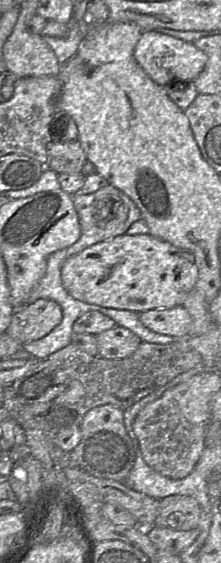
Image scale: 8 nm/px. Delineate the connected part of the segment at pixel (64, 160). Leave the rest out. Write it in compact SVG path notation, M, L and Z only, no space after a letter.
M78 140L70 142L51 141L47 145L46 167L57 174L82 173L87 158Z

